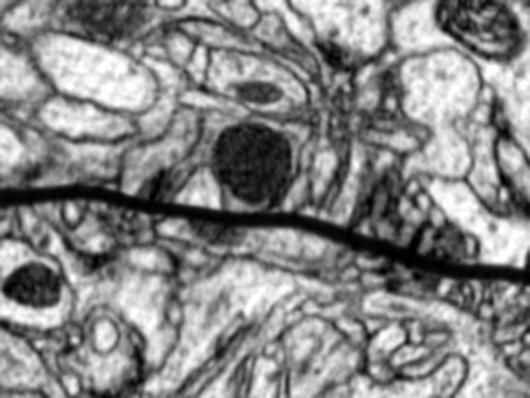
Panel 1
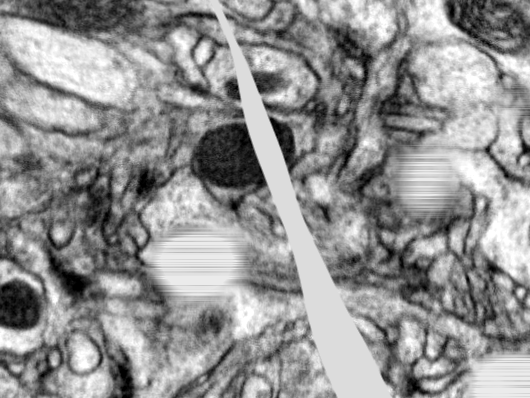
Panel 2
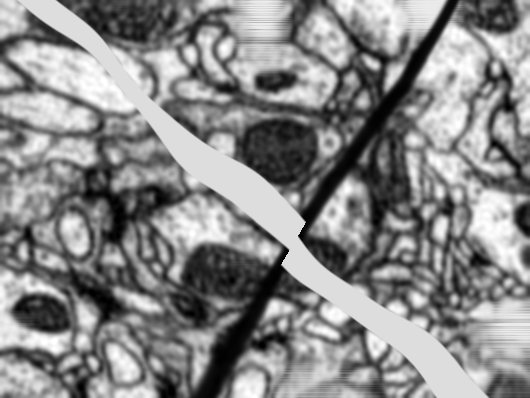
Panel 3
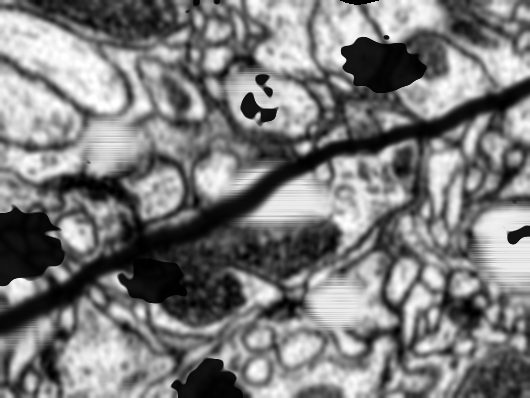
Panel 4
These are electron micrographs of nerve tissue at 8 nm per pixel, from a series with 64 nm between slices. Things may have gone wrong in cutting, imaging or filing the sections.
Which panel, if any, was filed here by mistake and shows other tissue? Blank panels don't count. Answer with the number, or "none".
none

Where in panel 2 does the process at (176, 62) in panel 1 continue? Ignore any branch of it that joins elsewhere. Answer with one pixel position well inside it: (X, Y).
(184, 37)

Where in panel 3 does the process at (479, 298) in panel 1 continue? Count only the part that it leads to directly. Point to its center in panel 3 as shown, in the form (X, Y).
(438, 251)

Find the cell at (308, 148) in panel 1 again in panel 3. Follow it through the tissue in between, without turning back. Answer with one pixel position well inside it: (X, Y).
(352, 82)

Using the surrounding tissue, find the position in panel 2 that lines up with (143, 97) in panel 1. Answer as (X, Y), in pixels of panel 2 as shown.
(131, 94)

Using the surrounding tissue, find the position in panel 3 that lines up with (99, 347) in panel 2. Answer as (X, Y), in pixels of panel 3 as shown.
(141, 363)

